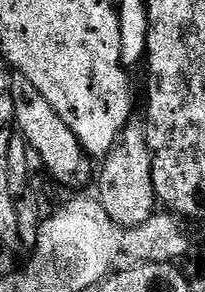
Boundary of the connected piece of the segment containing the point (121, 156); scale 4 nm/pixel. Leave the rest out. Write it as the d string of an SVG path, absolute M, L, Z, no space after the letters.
M128 123L119 136L119 141L113 145L108 156L102 157L103 169L98 169L97 184L99 180L99 205L117 222L117 226L132 228L141 226L141 222L156 215L157 201L155 199L155 186L153 184L153 162L147 141L147 128L142 123Z

